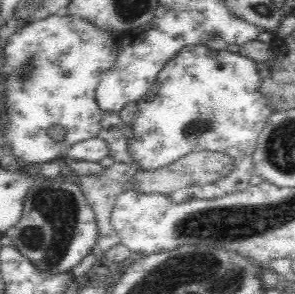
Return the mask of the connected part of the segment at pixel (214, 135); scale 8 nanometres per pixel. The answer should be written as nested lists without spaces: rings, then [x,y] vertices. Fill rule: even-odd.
[[[203,44],[186,46],[186,48],[183,48],[176,57],[170,59],[170,62],[168,62],[166,66],[163,66],[163,69],[158,73],[154,86],[152,86],[147,94],[137,102],[137,113],[134,117],[134,122],[131,124],[132,138],[128,138],[128,152],[130,154],[130,159],[132,159],[134,165],[138,167],[138,171],[156,171],[167,168],[195,151],[223,153],[235,160],[235,172],[228,174],[226,178],[222,178],[222,180],[218,180],[216,184],[202,185],[202,188],[204,188],[204,190],[202,190],[202,196],[211,199],[220,198],[220,196],[223,196],[224,194],[230,194],[230,192],[238,192],[238,190],[248,188],[248,186],[250,186],[248,183],[250,176],[256,174],[253,171],[253,153],[258,134],[262,132],[262,127],[266,124],[266,119],[269,117],[271,111],[265,94],[262,94],[261,91],[261,76],[257,67],[256,63],[253,60],[246,58],[245,55],[230,53],[227,49],[222,49],[221,51],[208,49],[208,47]]]

